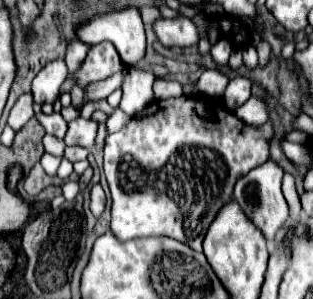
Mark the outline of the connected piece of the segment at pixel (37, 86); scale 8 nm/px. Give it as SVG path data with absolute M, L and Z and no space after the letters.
M52 61L32 81L32 95L38 105L54 103L60 97L60 87L66 81L68 69L64 61Z

